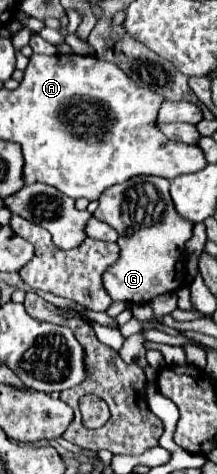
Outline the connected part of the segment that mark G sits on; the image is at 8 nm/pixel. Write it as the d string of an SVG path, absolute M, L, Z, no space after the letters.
M137 175L109 191L101 193L95 217L109 223L117 233L121 247L119 261L103 275L103 285L113 301L149 303L153 297L171 293L185 279L185 243L193 237L193 223L181 219L169 195L169 181L153 175Z

